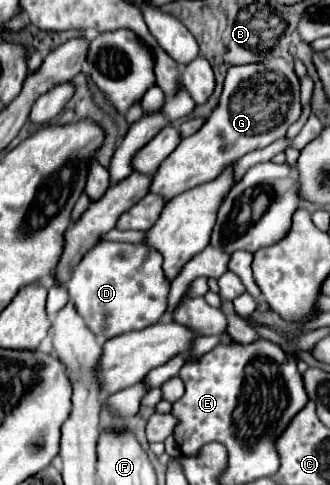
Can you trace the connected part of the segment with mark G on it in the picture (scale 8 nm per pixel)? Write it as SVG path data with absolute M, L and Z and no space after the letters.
M274 58L260 64L232 66L218 108L196 134L184 138L160 164L152 176L150 192L170 200L194 186L214 180L228 164L240 160L244 154L284 138L286 130L300 118L300 112L300 82L286 60Z

